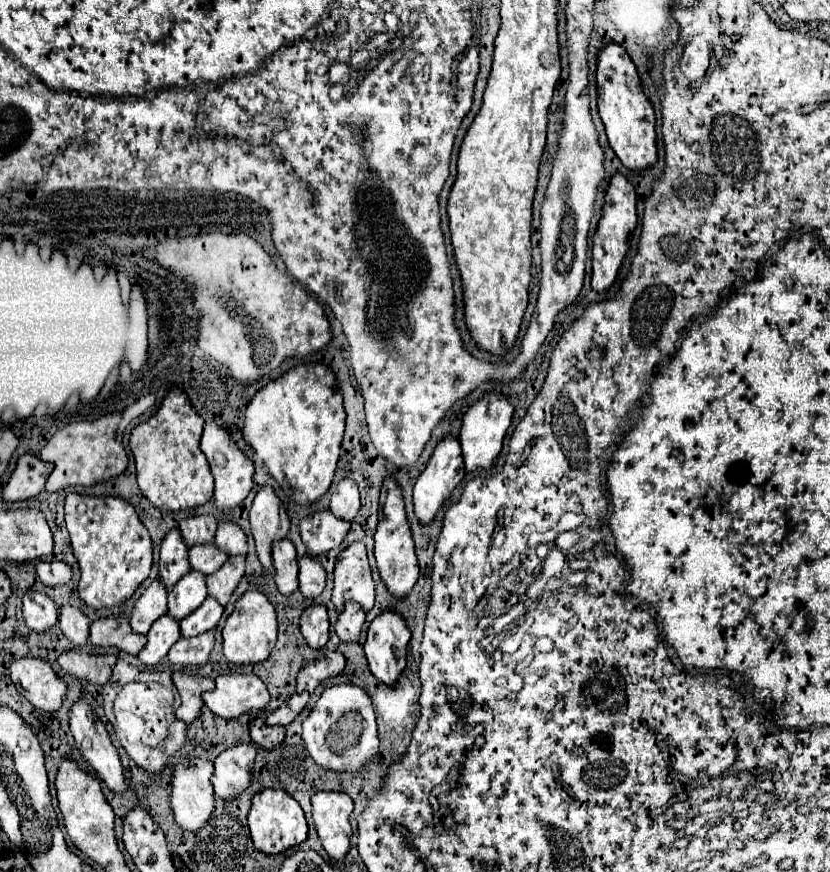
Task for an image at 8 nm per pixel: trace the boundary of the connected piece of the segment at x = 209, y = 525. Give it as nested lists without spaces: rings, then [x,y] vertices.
[[[196,516],[196,518],[188,518],[180,522],[180,534],[182,540],[188,548],[196,546],[196,544],[212,544],[214,542],[214,534],[216,534],[216,520],[214,516]]]

